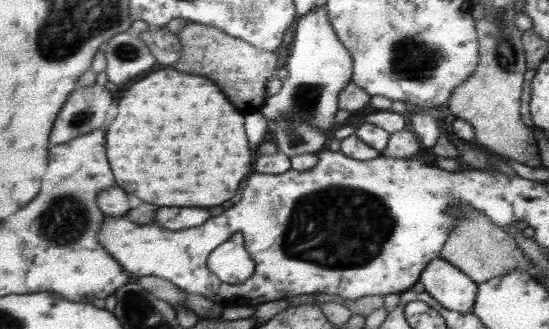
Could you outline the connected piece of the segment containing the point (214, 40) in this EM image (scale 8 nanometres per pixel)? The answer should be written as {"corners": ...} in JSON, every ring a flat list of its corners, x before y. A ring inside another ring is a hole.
{"corners":[[193,22,185,26,179,37,185,54,173,68,213,78,225,90,225,94,233,98,233,104,243,114,251,114,263,108,267,98,267,82,275,76,277,63,280,62,278,52,259,50,246,40,235,38,224,30]]}

